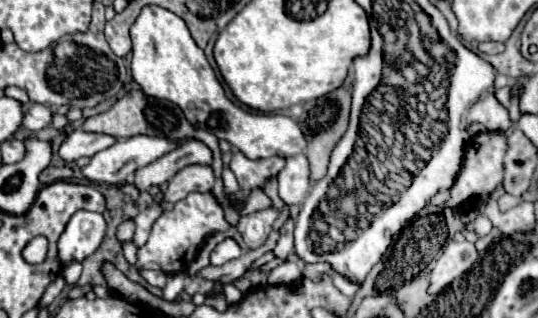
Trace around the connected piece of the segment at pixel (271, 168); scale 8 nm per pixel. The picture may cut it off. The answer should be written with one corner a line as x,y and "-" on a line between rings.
235,151
231,157
231,171
237,177
239,191
227,195
227,201
231,207
243,207
247,203
247,197
253,189
261,189
263,183
271,177
275,177
285,167
283,157
269,157
269,159
247,159
241,151

